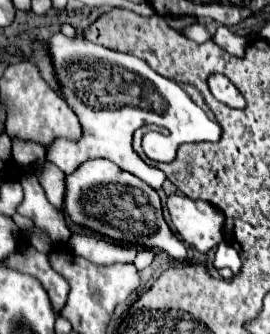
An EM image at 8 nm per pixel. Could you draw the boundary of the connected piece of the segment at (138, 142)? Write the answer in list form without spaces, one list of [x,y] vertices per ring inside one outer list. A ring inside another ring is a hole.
[[[144,126],[144,128],[136,130],[136,132],[134,132],[134,150],[136,150],[142,158],[146,158],[146,156],[144,156],[144,150],[142,150],[142,136],[144,136],[146,132],[150,132],[150,130],[156,130],[156,132],[166,134],[166,132],[164,132],[164,128],[156,128],[156,126]]]

